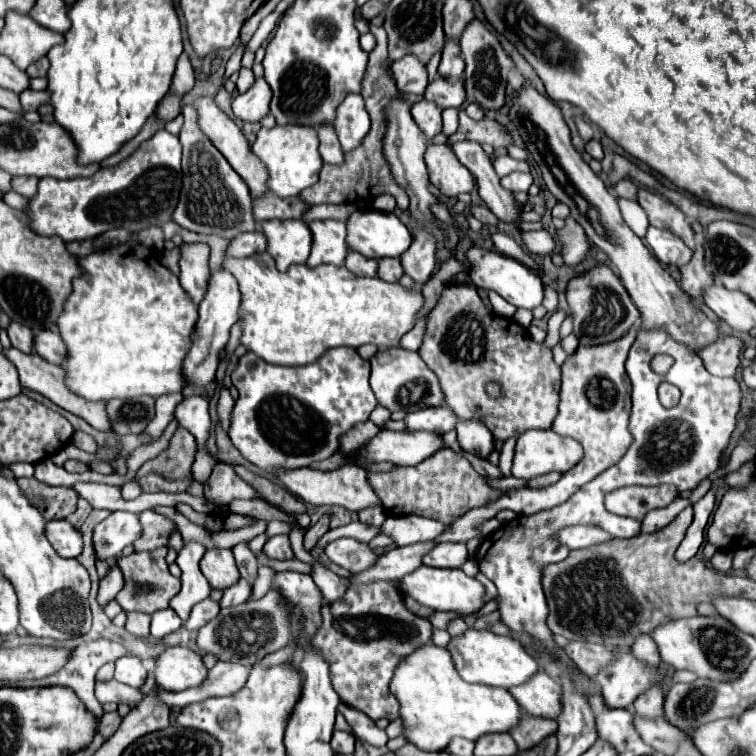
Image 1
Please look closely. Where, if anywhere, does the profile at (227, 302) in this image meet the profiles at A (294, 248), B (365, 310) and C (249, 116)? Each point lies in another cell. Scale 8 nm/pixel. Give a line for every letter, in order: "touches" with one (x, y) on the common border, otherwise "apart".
A: apart
B: touches (238, 288)
C: apart

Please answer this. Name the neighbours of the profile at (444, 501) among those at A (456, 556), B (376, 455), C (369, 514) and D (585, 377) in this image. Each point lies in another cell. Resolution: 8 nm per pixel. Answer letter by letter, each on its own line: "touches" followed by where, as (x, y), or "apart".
A: apart
B: touches (422, 460)
C: touches (383, 508)
D: touches (474, 508)

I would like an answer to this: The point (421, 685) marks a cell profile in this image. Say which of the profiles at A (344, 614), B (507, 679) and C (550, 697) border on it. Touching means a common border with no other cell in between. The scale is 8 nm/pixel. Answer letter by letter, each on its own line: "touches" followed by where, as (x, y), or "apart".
A: touches (394, 674)
B: touches (471, 682)
C: touches (517, 701)

